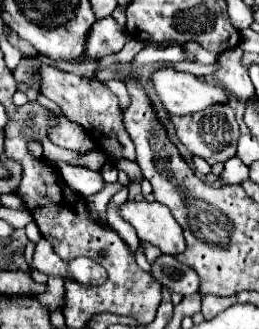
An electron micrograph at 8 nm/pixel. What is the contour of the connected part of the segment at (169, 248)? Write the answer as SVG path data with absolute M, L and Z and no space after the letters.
M125 202L121 216L135 228L139 240L153 244L165 254L177 256L185 248L183 230L171 216L165 204L153 202Z

